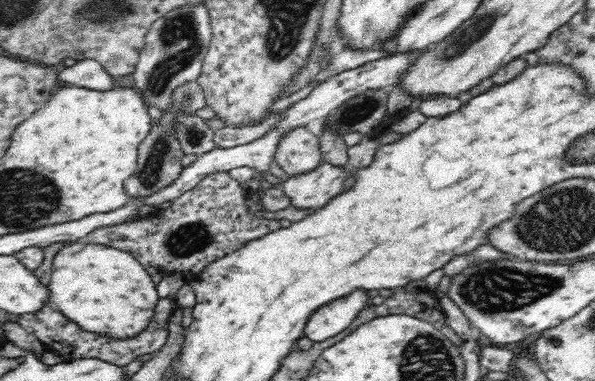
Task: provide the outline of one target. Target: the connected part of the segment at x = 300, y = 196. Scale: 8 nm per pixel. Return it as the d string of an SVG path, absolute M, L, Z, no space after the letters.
M323 162L312 172L290 177L283 182L283 191L290 199L290 206L314 212L324 208L344 191L344 178L354 174L355 170L350 166L334 167Z

